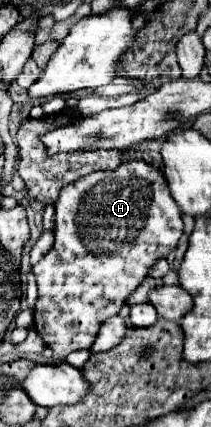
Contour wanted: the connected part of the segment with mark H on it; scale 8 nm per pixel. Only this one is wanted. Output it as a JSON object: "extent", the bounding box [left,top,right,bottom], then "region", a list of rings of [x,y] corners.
{"extent":[32,161,182,361],"region":[[[126,161],[120,169],[94,171],[66,187],[62,187],[54,217],[54,245],[32,267],[38,281],[38,299],[34,307],[34,329],[54,351],[54,359],[62,361],[68,353],[90,349],[102,323],[120,313],[126,297],[144,281],[148,269],[166,257],[182,235],[182,219],[176,201],[170,197],[162,171],[144,161]]]}

